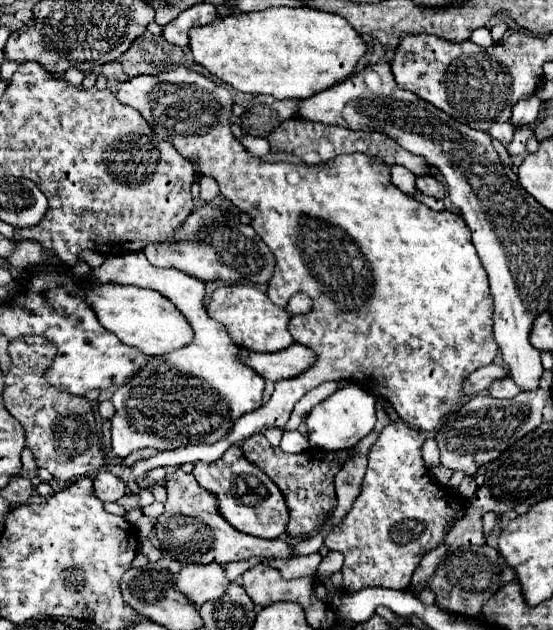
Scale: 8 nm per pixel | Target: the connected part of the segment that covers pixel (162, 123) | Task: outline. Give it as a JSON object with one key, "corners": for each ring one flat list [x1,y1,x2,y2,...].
{"corners":[[177,66,157,76,133,76,119,84,115,96,121,104,133,106,153,132,171,142,181,156,197,156,201,176,215,178,221,194,251,218,253,230,263,238,277,260,277,270,267,288,269,300,279,308,285,308,289,298,297,292,303,292,313,300,313,308,307,314,297,314,289,320,289,332,297,344,311,348,317,356,313,366,303,374,277,382,273,396,257,412,241,416,233,426,229,440,219,440,211,446,191,444,171,452,157,452,155,456,137,462,131,468,133,476,141,476,157,466,181,466,195,460,213,462,221,458,231,444,257,432,265,432,271,426,283,428,303,394,327,380,371,384,363,388,387,400,411,428,417,426,427,432,435,430,451,408,465,402,463,384,467,376,477,368,491,364,499,348,493,338,491,318,495,304,489,290,489,278,473,248,469,228,459,214,449,210,433,212,413,196,401,192,391,182,389,166,369,154,341,154,327,164,305,164,295,154,274,152,273,162,261,162,261,158,253,156,231,130,229,118,233,116,233,98,229,90,185,66]]}

